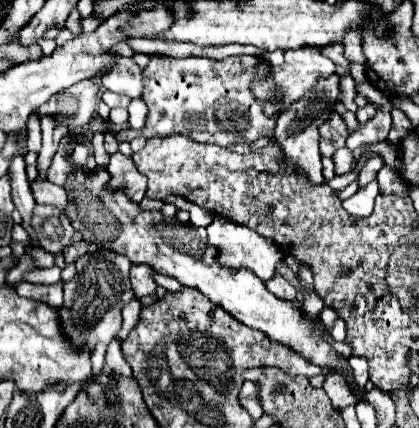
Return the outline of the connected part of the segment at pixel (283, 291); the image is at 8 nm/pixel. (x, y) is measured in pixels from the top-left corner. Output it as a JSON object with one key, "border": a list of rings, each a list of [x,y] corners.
{"border":[[[275,275],[275,279],[271,279],[271,281],[267,283],[267,287],[269,287],[269,291],[273,291],[279,299],[291,301],[291,303],[301,311],[301,313],[305,313],[303,305],[301,305],[299,299],[297,299],[297,289],[295,289],[289,281],[285,281],[281,275]]]}

